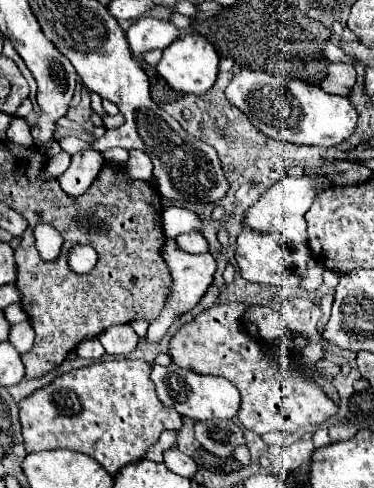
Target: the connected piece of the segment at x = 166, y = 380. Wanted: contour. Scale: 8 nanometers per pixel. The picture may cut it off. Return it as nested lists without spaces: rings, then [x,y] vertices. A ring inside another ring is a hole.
[[[153,365],[151,381],[157,387],[157,395],[163,405],[175,409],[181,417],[191,421],[209,421],[209,419],[233,419],[239,411],[239,391],[219,375],[201,375],[187,369],[179,369],[173,365],[161,367]]]

